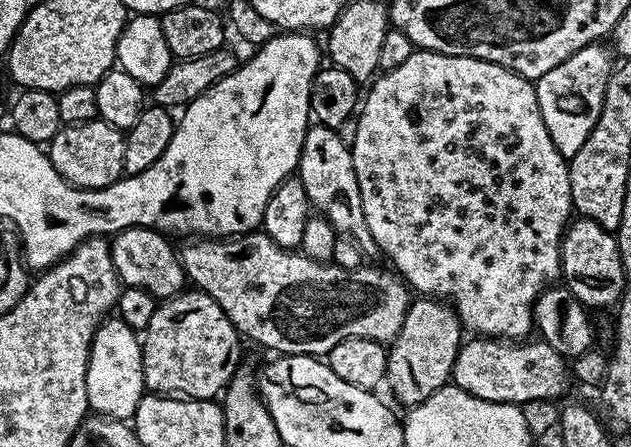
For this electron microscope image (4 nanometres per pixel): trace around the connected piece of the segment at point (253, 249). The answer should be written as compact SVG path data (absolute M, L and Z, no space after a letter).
M263 231L190 241L193 241L190 245L180 246L179 249L186 278L192 284L194 281L200 292L223 307L227 319L231 319L242 338L250 337L255 344L274 349L272 352L277 355L327 355L335 343L348 337L389 343L399 327L403 327L403 319L409 313L411 290L396 272L388 268L344 269L327 261L312 261L300 251L280 249Z

